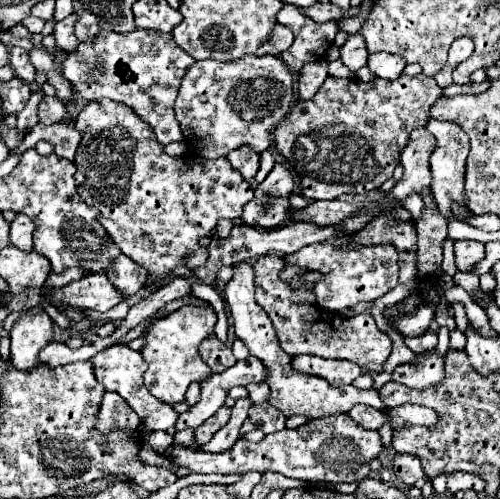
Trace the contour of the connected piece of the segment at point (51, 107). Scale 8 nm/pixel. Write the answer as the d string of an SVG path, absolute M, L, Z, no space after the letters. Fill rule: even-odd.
M44 97L38 105L38 119L44 125L54 125L66 115L68 115L68 109L58 97Z

